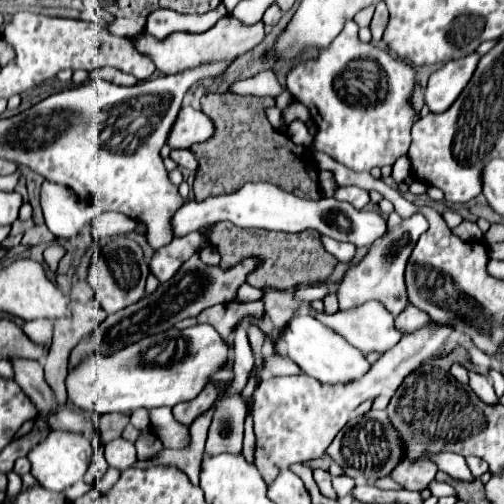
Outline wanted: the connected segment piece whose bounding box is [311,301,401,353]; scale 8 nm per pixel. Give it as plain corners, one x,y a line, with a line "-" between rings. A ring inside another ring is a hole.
369,301
369,303
365,303
361,307
355,307
355,309
349,309
349,311
337,311
335,315
317,313
317,311
313,311
311,315
317,317
323,325
333,329
335,333
339,333
341,337
345,337
351,345
355,345
363,353
371,353
371,351
383,353
383,351
391,349
401,339
399,329
395,329
393,315
379,301

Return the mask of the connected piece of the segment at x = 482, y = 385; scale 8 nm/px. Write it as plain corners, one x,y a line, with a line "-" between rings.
469,371
469,387
477,393
477,397
483,403
487,403
487,405
497,405
499,403
497,395
493,391
493,385
491,385
491,381
487,377
483,377
483,375
475,373
475,371

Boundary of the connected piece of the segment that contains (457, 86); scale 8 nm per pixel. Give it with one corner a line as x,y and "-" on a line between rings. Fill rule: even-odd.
473,53
459,61
447,61
441,69
431,73
425,87
425,105
431,113
443,113
453,105
453,101
469,83
477,63
479,55

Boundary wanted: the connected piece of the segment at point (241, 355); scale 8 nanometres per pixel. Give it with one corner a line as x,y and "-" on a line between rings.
239,324
233,333
231,333
231,341
233,341
233,383
227,391
227,395
234,395
241,392
249,380
249,373
254,365
254,354
250,347
250,343
246,331

